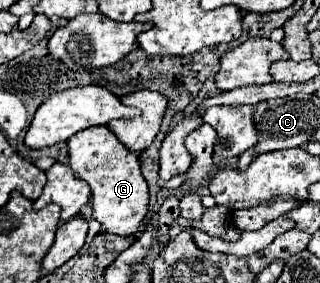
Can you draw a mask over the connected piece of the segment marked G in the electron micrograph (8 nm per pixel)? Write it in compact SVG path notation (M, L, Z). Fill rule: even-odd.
M90 127L68 139L74 175L92 187L94 219L114 235L134 235L148 213L148 185L140 171L138 155L126 149L108 127Z

